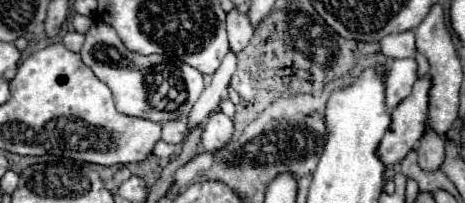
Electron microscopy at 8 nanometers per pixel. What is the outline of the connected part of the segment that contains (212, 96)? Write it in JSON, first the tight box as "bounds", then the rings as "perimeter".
{"bounds":[188,53,238,129],"perimeter":[[[228,53],[222,61],[222,65],[218,67],[216,75],[212,77],[212,83],[204,89],[202,97],[194,103],[194,109],[190,113],[190,123],[188,123],[188,129],[200,125],[210,113],[214,113],[220,105],[220,99],[226,95],[226,89],[228,89],[228,83],[236,71],[236,65],[238,65],[238,59],[236,59],[236,53]]]}

